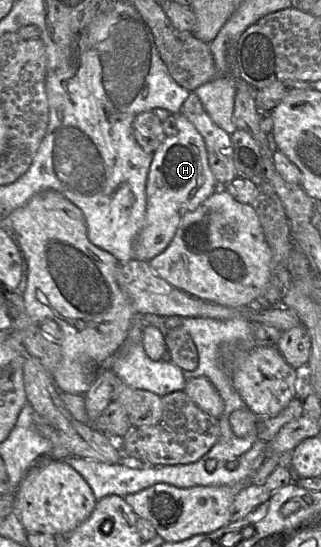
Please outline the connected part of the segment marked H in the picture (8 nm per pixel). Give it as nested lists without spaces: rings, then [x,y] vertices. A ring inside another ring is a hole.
[[[180,113],[176,115],[177,134],[166,137],[153,154],[146,184],[144,226],[133,244],[133,259],[150,261],[163,252],[173,239],[183,216],[195,210],[219,185],[210,169],[203,137]]]

